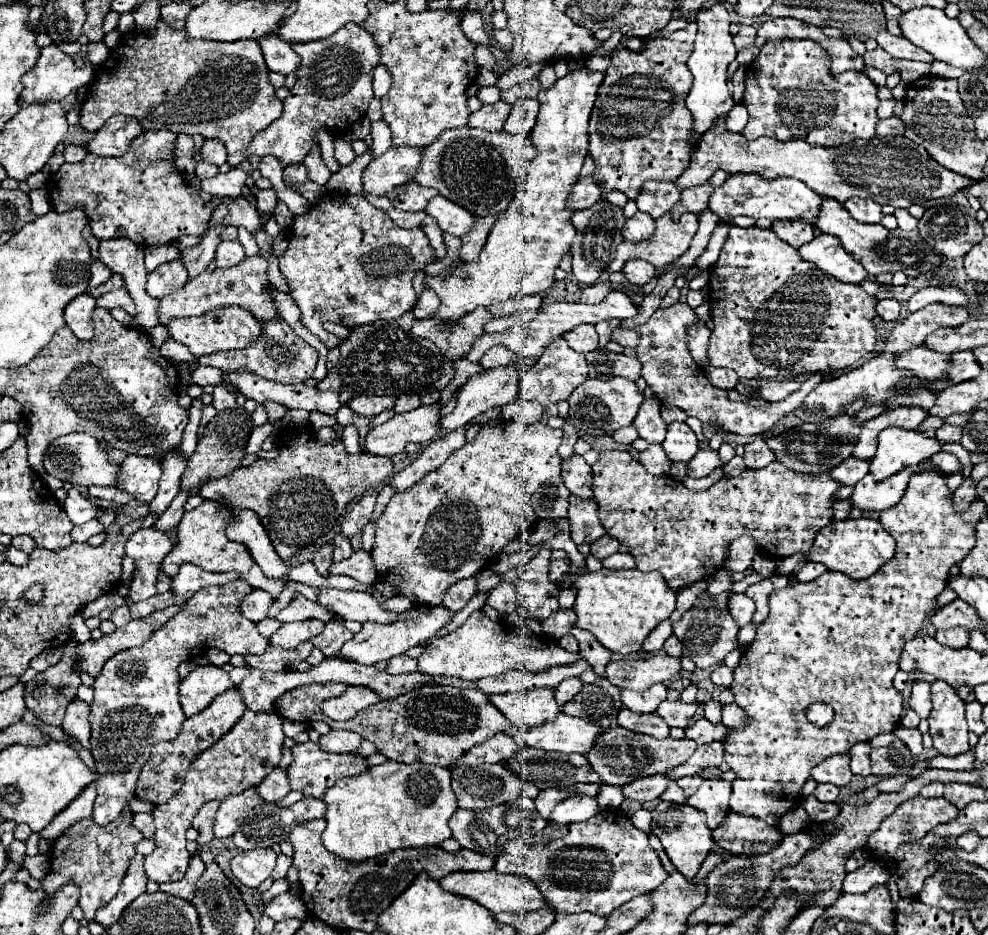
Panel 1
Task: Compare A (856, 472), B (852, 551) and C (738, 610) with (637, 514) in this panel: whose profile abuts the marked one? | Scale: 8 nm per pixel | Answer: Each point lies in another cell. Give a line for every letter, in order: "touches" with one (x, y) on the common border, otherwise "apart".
A: touches (834, 478)
B: touches (815, 537)
C: apart

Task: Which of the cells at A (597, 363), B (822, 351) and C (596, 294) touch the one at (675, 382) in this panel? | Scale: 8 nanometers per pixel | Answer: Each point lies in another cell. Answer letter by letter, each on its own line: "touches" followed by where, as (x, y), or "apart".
A: touches (640, 363)
B: touches (812, 374)
C: apart

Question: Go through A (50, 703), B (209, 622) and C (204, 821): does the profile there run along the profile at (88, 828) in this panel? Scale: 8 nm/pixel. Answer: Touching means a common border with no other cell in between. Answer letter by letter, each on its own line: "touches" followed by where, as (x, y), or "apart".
A: apart
B: touches (107, 823)
C: apart

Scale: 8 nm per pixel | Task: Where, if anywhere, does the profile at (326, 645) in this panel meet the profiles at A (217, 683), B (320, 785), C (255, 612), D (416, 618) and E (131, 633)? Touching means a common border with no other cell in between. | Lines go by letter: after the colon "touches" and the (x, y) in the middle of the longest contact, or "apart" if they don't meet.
A: apart
B: apart
C: apart
D: touches (343, 644)
E: apart

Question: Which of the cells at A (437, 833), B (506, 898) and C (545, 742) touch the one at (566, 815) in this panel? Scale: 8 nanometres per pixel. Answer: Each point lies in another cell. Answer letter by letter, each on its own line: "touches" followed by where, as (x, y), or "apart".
A: apart
B: apart
C: apart

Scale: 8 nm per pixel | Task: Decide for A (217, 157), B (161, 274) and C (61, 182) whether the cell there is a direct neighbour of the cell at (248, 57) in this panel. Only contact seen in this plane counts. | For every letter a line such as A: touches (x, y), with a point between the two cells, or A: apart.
A: touches (221, 142)
B: apart
C: touches (161, 129)

